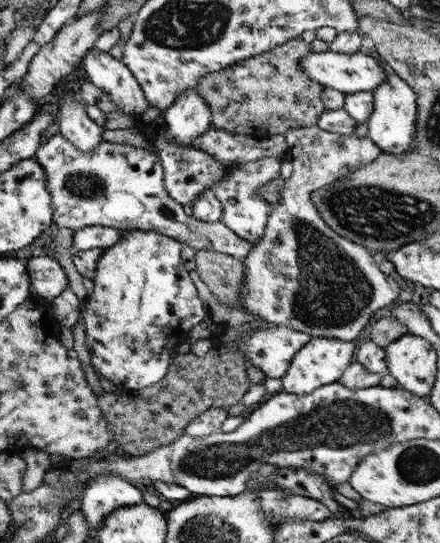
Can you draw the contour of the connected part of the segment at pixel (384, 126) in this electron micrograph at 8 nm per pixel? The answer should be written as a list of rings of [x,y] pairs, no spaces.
[[[376,52],[369,54],[383,67],[384,81],[371,91],[373,111],[365,122],[367,138],[381,151],[393,156],[403,156],[412,151],[411,141],[415,133],[416,97],[404,80],[401,80]]]

